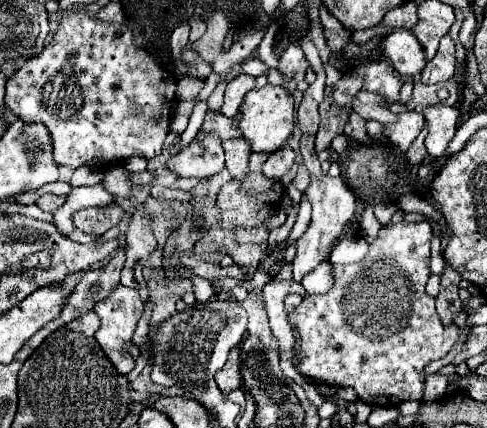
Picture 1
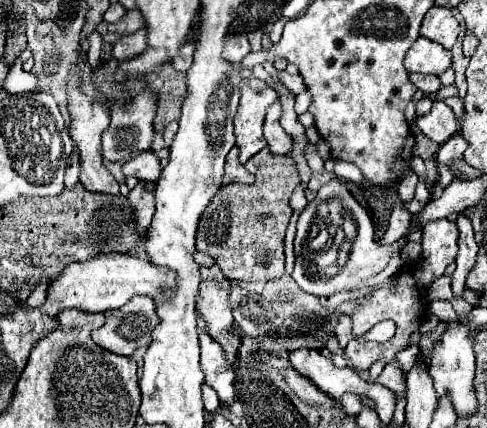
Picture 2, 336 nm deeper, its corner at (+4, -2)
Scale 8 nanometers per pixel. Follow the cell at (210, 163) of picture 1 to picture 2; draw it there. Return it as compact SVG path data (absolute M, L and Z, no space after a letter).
M151 150L141 152L139 156L131 158L129 162L123 164L123 174L125 176L135 176L139 180L151 180L157 182L161 178L161 164L155 158L155 154Z

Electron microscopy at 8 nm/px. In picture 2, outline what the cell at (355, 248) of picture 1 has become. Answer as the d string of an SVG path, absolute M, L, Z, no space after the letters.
M405 202L395 204L395 208L391 212L391 218L389 218L389 224L387 224L387 230L385 230L383 238L379 240L379 244L393 244L393 242L397 242L401 236L405 236L409 224L411 224L411 214L405 208Z

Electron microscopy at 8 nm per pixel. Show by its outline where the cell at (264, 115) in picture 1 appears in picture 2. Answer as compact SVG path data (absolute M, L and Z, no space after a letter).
M243 78L239 90L241 102L233 124L239 146L239 162L245 164L251 156L267 146L263 138L263 120L267 108L277 100L277 92L257 78Z

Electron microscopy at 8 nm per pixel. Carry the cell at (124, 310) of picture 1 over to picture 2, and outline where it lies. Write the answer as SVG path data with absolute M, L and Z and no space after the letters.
M135 296L125 306L105 312L105 324L91 336L93 342L119 356L131 356L137 348L147 348L159 318L149 296Z

